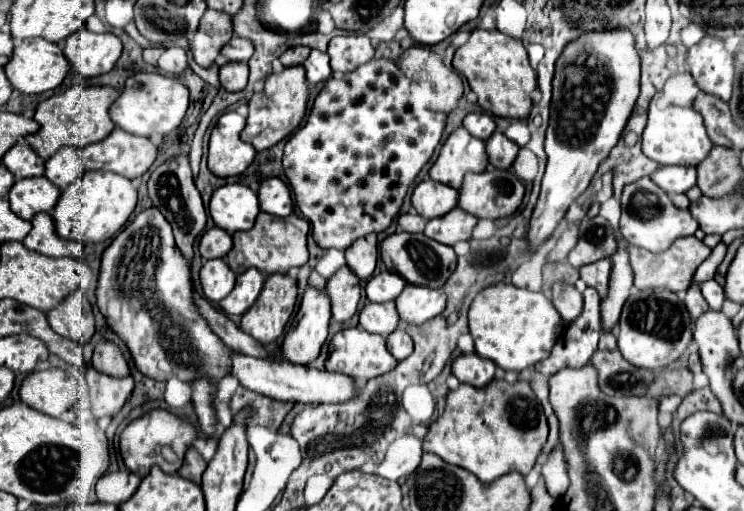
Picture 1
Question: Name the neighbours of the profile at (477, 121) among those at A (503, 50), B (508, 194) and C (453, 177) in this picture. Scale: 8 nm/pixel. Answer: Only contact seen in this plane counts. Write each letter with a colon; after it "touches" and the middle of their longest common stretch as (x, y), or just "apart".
A: touches (487, 111)
B: apart
C: touches (471, 134)

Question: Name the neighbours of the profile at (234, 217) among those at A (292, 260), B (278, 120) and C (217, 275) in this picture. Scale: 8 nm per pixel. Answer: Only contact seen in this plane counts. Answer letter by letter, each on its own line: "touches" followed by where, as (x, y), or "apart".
A: touches (249, 228)
B: apart
C: apart

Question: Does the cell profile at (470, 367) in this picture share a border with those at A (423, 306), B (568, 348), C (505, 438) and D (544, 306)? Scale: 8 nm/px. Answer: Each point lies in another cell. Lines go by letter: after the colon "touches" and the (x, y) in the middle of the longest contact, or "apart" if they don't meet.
A: apart
B: apart
C: touches (477, 387)
D: touches (486, 358)

